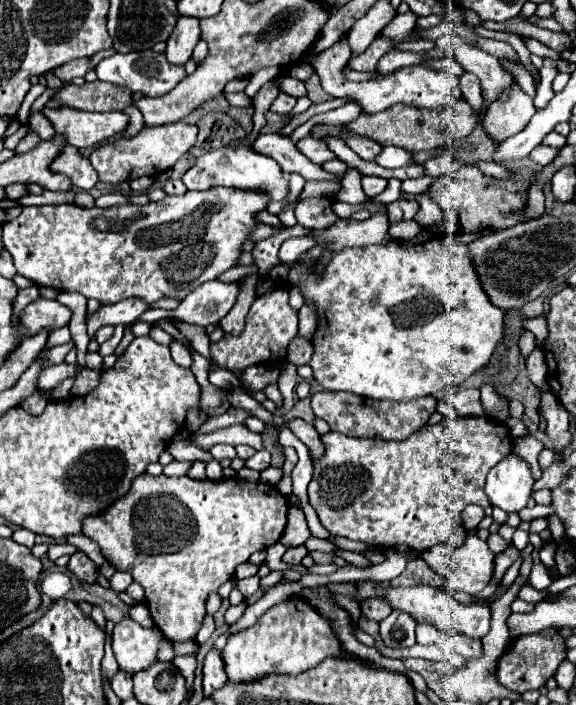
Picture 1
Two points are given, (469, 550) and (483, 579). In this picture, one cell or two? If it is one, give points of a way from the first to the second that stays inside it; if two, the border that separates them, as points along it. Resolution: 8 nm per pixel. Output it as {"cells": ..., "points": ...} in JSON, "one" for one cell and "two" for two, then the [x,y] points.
{"cells":"one","points":[[479,564]]}

